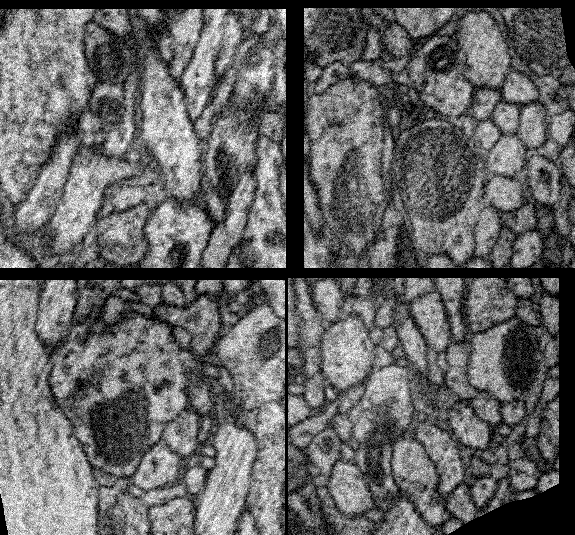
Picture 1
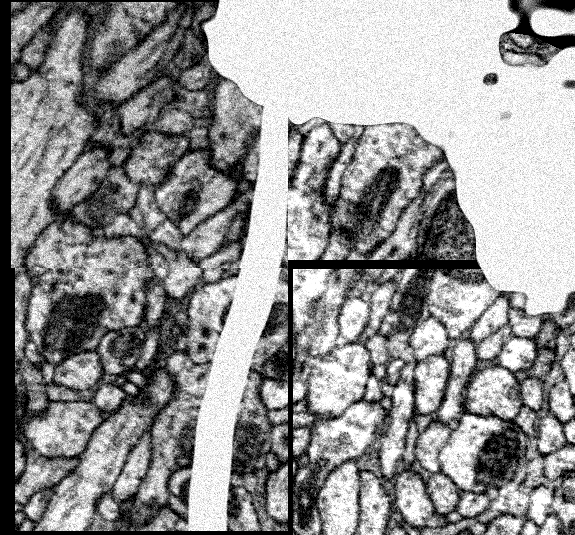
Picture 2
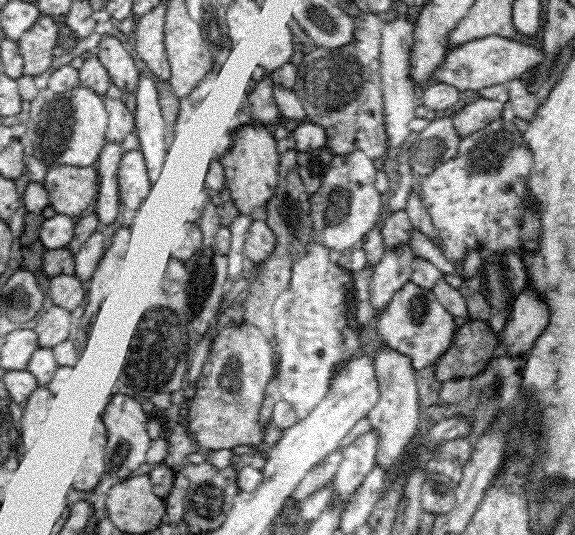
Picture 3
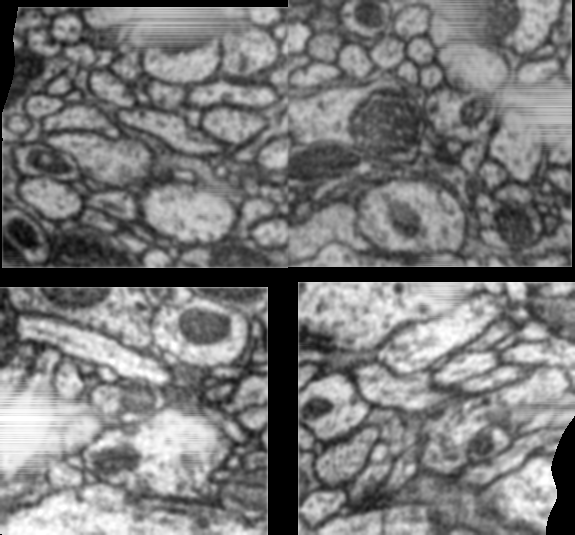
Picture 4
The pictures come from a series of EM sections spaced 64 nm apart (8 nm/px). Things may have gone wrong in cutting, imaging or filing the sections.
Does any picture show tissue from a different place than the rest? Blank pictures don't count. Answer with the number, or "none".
none

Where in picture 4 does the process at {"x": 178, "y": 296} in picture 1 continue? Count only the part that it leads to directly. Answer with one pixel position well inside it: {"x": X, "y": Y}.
{"x": 256, "y": 418}

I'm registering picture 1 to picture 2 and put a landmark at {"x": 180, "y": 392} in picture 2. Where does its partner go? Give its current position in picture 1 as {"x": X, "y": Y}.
{"x": 252, "y": 443}

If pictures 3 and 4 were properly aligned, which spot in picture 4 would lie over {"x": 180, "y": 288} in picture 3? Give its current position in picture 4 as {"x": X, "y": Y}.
{"x": 323, "y": 139}

